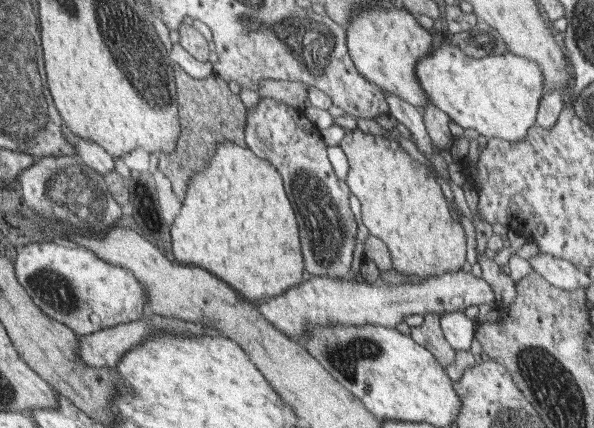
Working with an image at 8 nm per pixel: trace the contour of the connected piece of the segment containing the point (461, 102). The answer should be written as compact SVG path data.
M438 40L429 56L418 60L416 77L432 105L448 114L451 121L458 123L464 130L473 129L487 140L497 138L518 142L526 138L528 130L536 123L539 104L545 92L544 75L535 61L509 51L502 55L495 56L491 53L486 57L475 58L469 56L461 47L452 46L443 40Z

